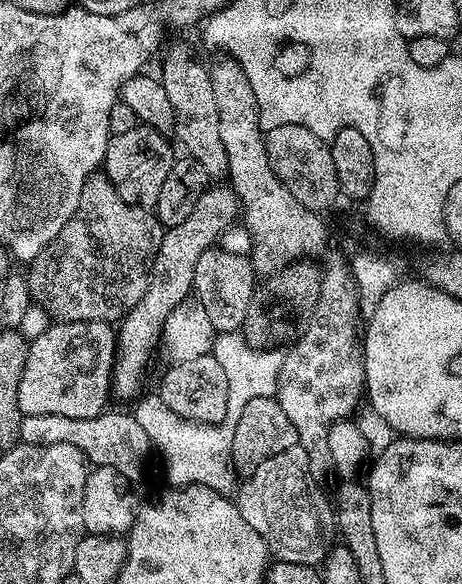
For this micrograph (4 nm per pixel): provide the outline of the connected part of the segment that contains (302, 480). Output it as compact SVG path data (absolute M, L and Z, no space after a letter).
M299 444L287 448L287 452L279 452L279 456L271 456L271 460L263 460L253 474L248 475L240 483L235 494L239 512L243 512L243 520L263 536L266 546L280 561L294 562L320 567L334 545L335 540L335 510L331 498L321 491L318 479L311 472L311 464L307 452Z

